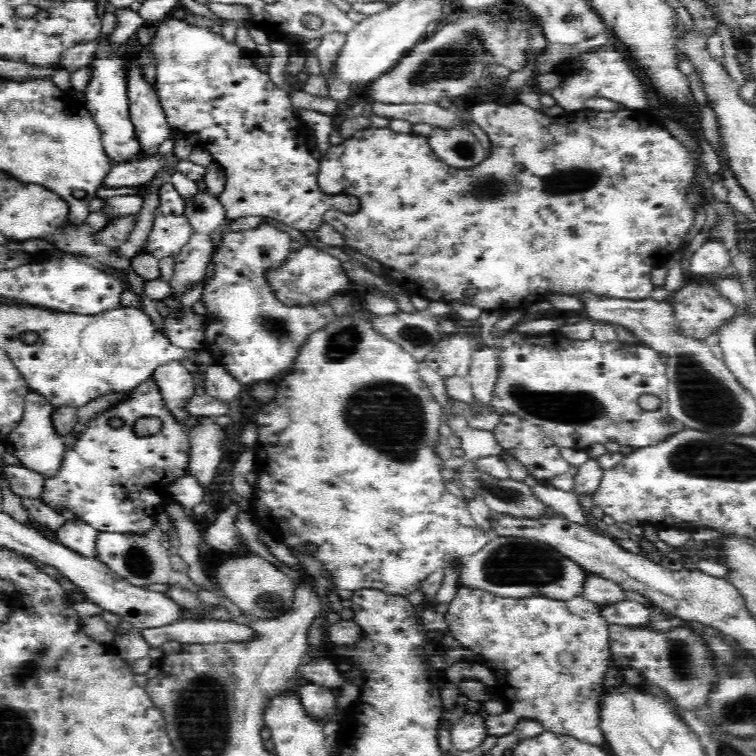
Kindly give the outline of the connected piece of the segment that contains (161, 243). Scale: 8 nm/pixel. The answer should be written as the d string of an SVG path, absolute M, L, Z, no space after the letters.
M158 212L143 251L159 259L165 255L175 256L178 250L188 242L194 231L186 215L162 215Z

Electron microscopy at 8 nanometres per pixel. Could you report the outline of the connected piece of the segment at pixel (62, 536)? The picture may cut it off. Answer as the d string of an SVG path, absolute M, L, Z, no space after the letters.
M78 519L68 522L56 531L57 540L74 552L94 560L100 556L97 547L99 531Z

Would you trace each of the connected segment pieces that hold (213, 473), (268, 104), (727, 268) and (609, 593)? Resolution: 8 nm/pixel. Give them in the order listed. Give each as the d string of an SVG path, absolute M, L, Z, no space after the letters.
M200 417L194 421L200 423L200 427L187 429L192 443L189 474L202 489L210 488L221 479L218 468L222 462L223 429L210 418Z
M167 17L164 21L157 23L157 28L153 29L154 36L151 37L151 45L148 47L148 52L154 59L154 82L159 96L159 103L164 109L166 120L170 128L176 128L186 133L194 133L198 136L201 150L204 150L212 155L213 161L220 166L224 171L225 189L217 195L218 201L224 205L226 209L226 218L237 219L241 216L256 216L263 215L265 217L279 220L292 228L300 231L315 230L323 222L322 214L330 208L345 210L346 212L354 212L358 208L358 199L354 197L332 198L324 195L318 186L318 160L312 156L311 149L307 146L305 139L306 127L295 115L293 99L290 92L278 88L268 76L268 73L261 72L248 56L244 56L242 48L236 46L236 43L227 42L221 34L209 31L207 28L200 28L193 31L188 24L181 19Z
M709 238L691 256L689 271L696 275L726 274L732 270L733 254L723 241Z
M582 568L582 573L585 578L582 583L581 594L588 600L602 605L624 598L624 589L618 583L587 568Z

